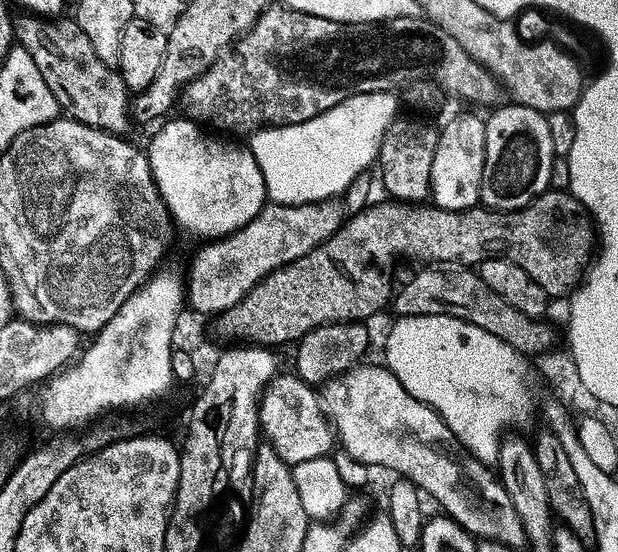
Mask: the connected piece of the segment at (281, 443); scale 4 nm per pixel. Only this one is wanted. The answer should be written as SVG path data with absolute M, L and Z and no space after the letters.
M296 374L284 375L277 375L268 385L268 391L260 402L260 430L267 447L273 448L278 458L282 458L282 462L289 466L331 457L332 447L337 447L338 437L324 412L317 389Z

